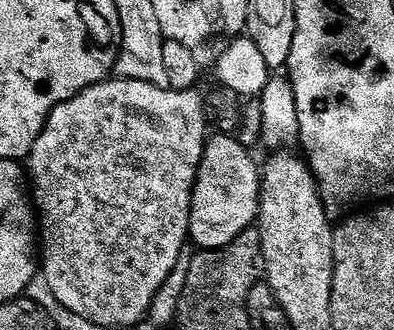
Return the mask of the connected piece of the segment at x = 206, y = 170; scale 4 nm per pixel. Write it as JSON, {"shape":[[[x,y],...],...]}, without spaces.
{"shape":[[[210,136],[205,154],[197,168],[197,182],[193,184],[193,198],[189,212],[189,235],[198,250],[227,247],[243,230],[257,220],[261,200],[259,165],[249,158],[250,150],[237,142],[236,136]]]}

